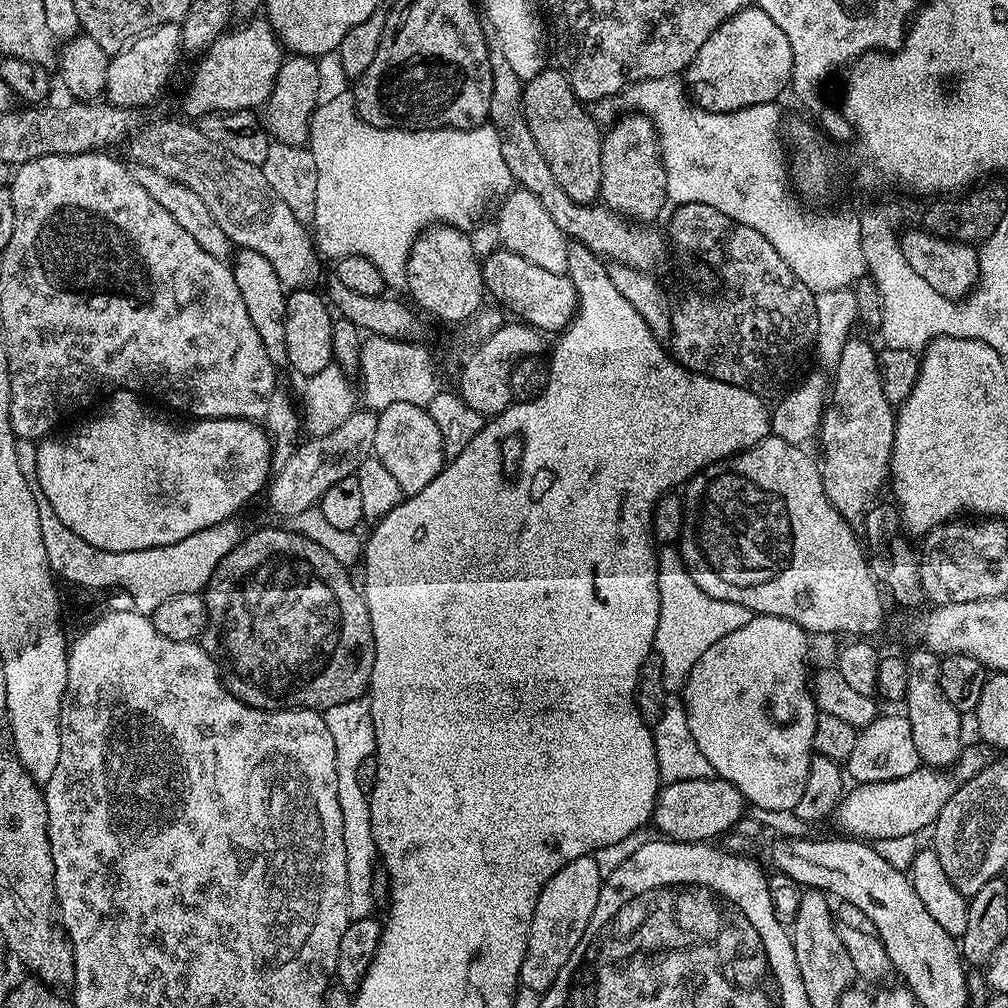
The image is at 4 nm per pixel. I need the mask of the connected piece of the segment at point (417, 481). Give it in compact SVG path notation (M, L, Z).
M394 402L378 412L378 434L374 434L374 456L390 470L391 477L398 482L405 497L418 494L425 486L430 486L434 478L444 468L446 457L444 443L427 407L410 402Z

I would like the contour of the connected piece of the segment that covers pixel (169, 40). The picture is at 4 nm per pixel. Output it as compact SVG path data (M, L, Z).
M163 24L145 36L139 36L132 41L123 52L115 53L108 61L108 74L106 76L107 103L116 104L119 108L139 108L147 109L147 104L152 104L160 96L160 91L168 84L168 79L172 76L172 71L176 68L176 63L182 57L182 41L180 39L180 24Z

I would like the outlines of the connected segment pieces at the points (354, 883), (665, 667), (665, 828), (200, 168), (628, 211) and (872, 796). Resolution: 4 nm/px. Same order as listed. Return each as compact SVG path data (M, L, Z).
M364 696L354 698L350 702L342 702L339 706L323 709L322 715L330 734L334 737L334 758L338 770L338 807L342 810L342 842L346 842L346 878L348 879L348 915L351 919L366 919L373 915L372 875L378 866L378 853L374 834L370 826L370 796L358 786L358 766L366 762L366 758L374 755L376 739L374 738L374 718L370 714L370 702Z
M664 546L656 553L658 566L658 630L654 645L655 655L660 655L658 667L664 682L664 691L676 694L688 681L690 670L718 638L726 638L726 634L734 634L741 626L750 622L753 613L746 606L738 606L738 602L726 602L718 598L710 598L690 578L684 560L680 556L679 547Z
M694 778L686 782L664 784L656 796L651 823L661 837L679 840L682 844L712 842L731 833L745 819L744 795L730 782L719 778Z
M160 120L149 128L141 127L127 141L129 154L143 167L166 174L166 178L185 184L190 190L194 190L194 194L198 194L198 198L202 198L202 202L210 206L210 214L214 214L218 226L222 226L225 234L232 239L233 245L237 249L249 248L262 254L262 258L266 258L266 262L274 266L274 274L278 274L285 289L312 288L320 276L322 260L318 255L318 249L309 229L300 224L298 218L290 214L290 206L286 206L286 202L282 202L282 198L278 198L278 194L270 190L270 182L266 182L263 167L242 162L242 158L230 154L225 148L213 142L209 136L204 135L195 123L180 120Z
M626 114L612 129L603 133L600 142L600 161L602 162L602 182L599 199L610 211L623 216L629 222L656 222L669 203L666 190L666 170L660 157L660 140L656 137L656 127L643 114Z
M965 747L960 753L959 760L951 765L950 770L921 766L906 778L849 787L834 812L834 820L848 831L845 833L849 837L863 838L868 842L882 838L916 836L923 828L924 831L931 829L942 806L946 806L946 802L956 793L956 789L964 781L974 778L974 774L978 774L990 763L990 756L987 756L989 753L983 747L980 748Z

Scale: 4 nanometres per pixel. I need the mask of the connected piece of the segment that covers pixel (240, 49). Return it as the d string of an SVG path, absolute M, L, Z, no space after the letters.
M252 18L245 24L248 24L245 28L233 27L219 36L203 53L201 60L204 61L197 66L184 96L185 117L203 118L217 112L260 110L271 98L280 64L286 59L285 49L267 19Z

